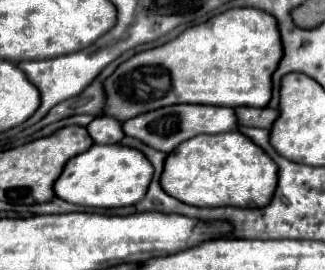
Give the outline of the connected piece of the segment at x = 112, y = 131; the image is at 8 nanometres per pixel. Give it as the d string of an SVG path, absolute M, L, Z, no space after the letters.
M97 116L89 126L87 126L91 138L95 140L95 144L115 144L123 140L123 128L121 122L113 116Z

